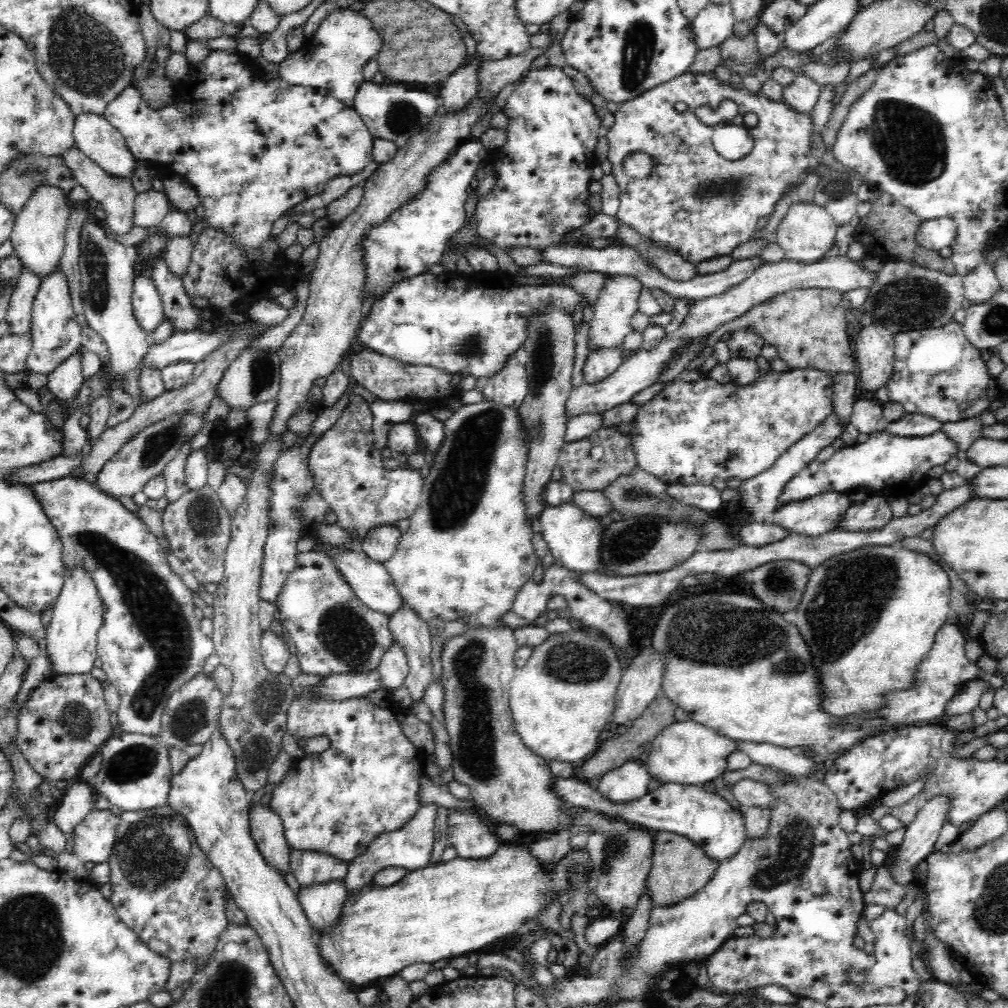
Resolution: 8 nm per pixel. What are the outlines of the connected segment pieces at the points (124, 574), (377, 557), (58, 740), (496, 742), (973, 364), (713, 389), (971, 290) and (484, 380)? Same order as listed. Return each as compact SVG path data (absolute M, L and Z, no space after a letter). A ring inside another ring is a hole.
M66 477L31 486L34 486L34 495L61 540L62 567L65 571L85 568L94 580L98 597L102 600L105 610L103 625L97 634L97 653L102 670L120 695L117 710L119 729L122 732L159 738L162 712L170 695L202 671L206 659L215 653L213 639L200 631L200 620L194 612L196 606L193 594L180 576L170 569L159 539L119 499L98 492L93 484L78 477Z
M380 526L362 539L361 550L372 560L383 563L396 552L401 536L395 526Z
M91 673L46 677L17 714L16 746L44 780L70 783L113 735L110 715L103 683Z
M498 624L496 628L474 628L450 637L445 642L441 654L443 675L440 683L444 689L442 700L442 726L449 734L449 744L453 754L453 778L468 786L470 798L489 820L512 825L524 832L558 830L558 816L562 816L562 801L558 801L552 792L555 777L546 763L546 759L528 750L518 731L515 730L509 705L510 681L518 670L513 663L514 654L519 649L514 641L513 630Z
M954 319L938 328L922 329L919 331L899 332L895 335L894 368L888 388L888 400L902 404L904 412L908 414L925 414L940 422L958 422L978 415L989 408L996 398L1000 397L1000 390L996 380L988 376L984 360L980 358L980 351L966 339L962 325Z
M788 368L788 370L778 372L774 369L768 371L762 371L758 380L754 384L748 384L748 386L738 386L733 381L729 383L719 383L714 379L708 377L702 377L694 382L688 382L686 380L676 379L670 381L659 392L657 392L649 401L640 406L634 414L634 420L631 421L632 428L628 436L633 444L634 457L637 458L637 466L656 476L656 478L662 480L664 483L670 486L712 486L713 482L718 480L730 481L731 479L740 479L744 482L766 472L768 468L772 468L776 463L776 460L782 456L788 450L788 447L796 444L804 436L812 432L818 425L823 423L833 413L833 376L834 373L828 371L820 371L812 368Z
M979 264L976 270L963 277L965 298L970 304L982 304L990 300L1001 289L997 274L989 264Z
M514 355L510 356L494 375L480 376L475 387L484 394L486 401L518 410L529 387L526 367Z

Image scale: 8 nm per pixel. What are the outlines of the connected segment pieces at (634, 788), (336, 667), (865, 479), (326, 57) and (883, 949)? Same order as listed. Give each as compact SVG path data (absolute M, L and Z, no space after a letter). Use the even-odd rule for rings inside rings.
M628 759L618 768L604 773L599 778L597 789L602 797L618 805L644 796L649 780L646 767L636 760Z
M312 549L296 556L295 569L283 584L276 606L280 611L279 621L296 645L296 655L299 658L302 673L328 678L337 674L363 675L376 671L383 652L386 652L395 640L389 629L389 618L380 612L368 609L358 600L355 592L350 589L350 585L342 579L333 560L330 560L330 556L324 551Z
M886 430L871 432L864 443L842 447L821 464L814 461L803 468L798 476L786 483L777 508L787 503L807 500L818 494L840 492L846 494L854 488L868 487L872 494L906 499L906 496L920 490L923 484L914 484L928 480L928 472L935 466L945 466L959 452L959 446L944 431L940 430L923 437L894 436Z
M346 3L344 8L324 17L311 41L290 53L278 70L288 84L327 89L340 102L352 107L359 86L366 81L362 70L370 59L379 54L382 39L363 14L352 12L347 7Z
M894 908L888 909L871 923L871 931L874 934L875 963L867 975L850 975L850 980L865 991L876 990L881 987L902 988L907 996L914 996L920 990L922 984L919 976L912 968L911 942L915 941L913 926L906 926L906 913L897 913Z

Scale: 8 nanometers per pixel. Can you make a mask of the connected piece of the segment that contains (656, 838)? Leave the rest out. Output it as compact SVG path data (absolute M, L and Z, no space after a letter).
M654 831L652 835L652 853L650 854L650 872L645 882L646 893L652 906L671 907L697 893L713 876L718 861L710 859L706 852L685 836L673 832Z

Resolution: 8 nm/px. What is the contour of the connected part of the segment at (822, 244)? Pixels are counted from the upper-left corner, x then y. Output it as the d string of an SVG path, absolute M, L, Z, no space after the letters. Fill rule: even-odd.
M794 202L774 233L774 240L784 250L786 259L802 264L813 264L825 258L826 251L834 246L838 225L832 215L820 205Z

